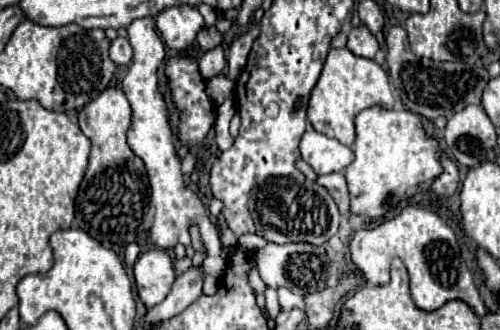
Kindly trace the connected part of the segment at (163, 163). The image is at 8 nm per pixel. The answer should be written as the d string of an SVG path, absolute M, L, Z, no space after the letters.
M143 17L133 21L133 25L127 27L129 41L133 47L133 61L131 67L123 79L123 91L131 103L133 109L133 123L129 127L127 139L129 147L143 159L147 173L149 173L149 183L151 183L151 201L155 205L155 219L151 225L151 239L157 247L161 249L173 249L177 243L189 245L189 225L197 223L203 243L205 243L205 253L211 257L211 277L219 277L225 269L225 259L221 257L221 243L215 227L211 225L207 211L199 199L199 195L183 183L183 173L181 173L181 161L175 153L173 141L171 141L171 129L169 129L169 119L167 119L167 107L163 101L163 95L157 87L157 69L163 63L165 57L165 45L161 37L155 31L155 21L151 17Z

